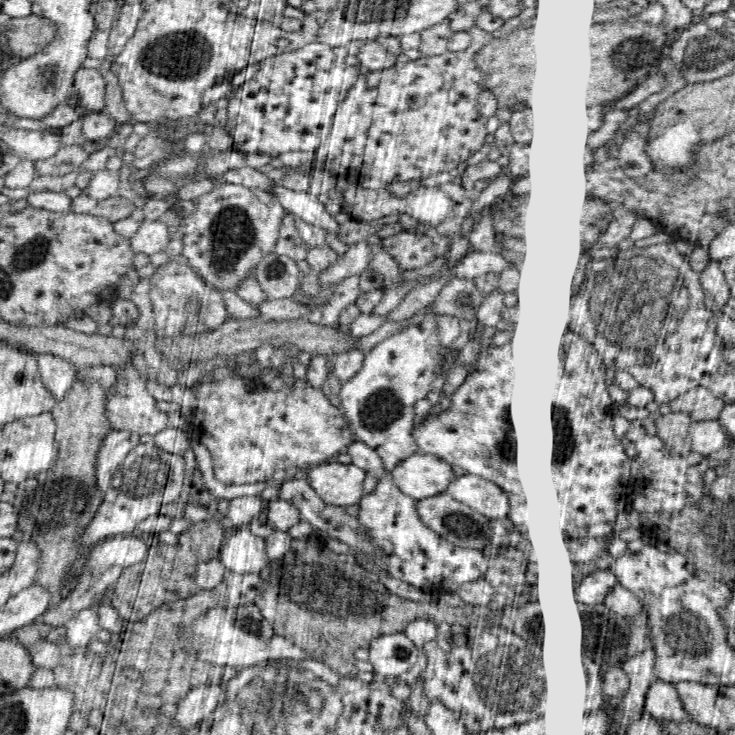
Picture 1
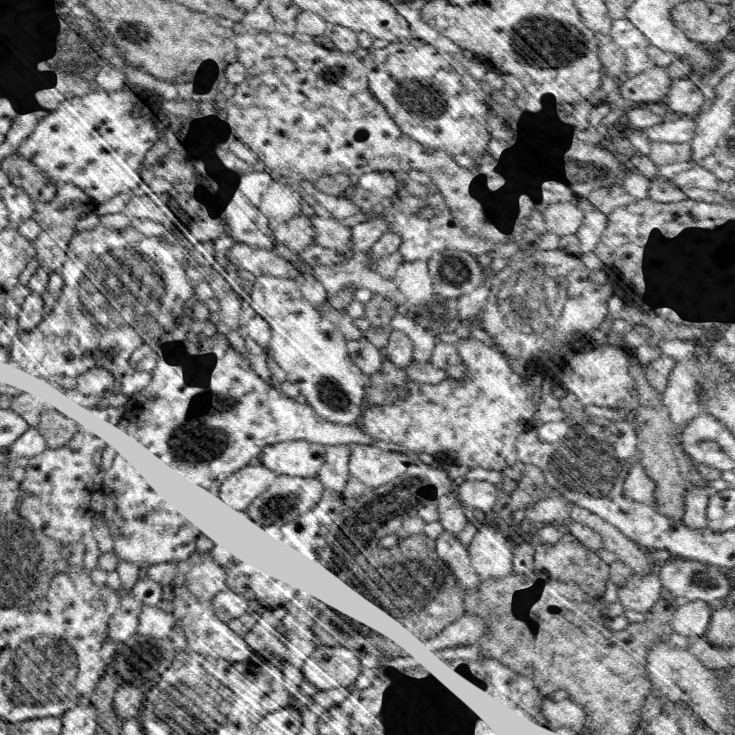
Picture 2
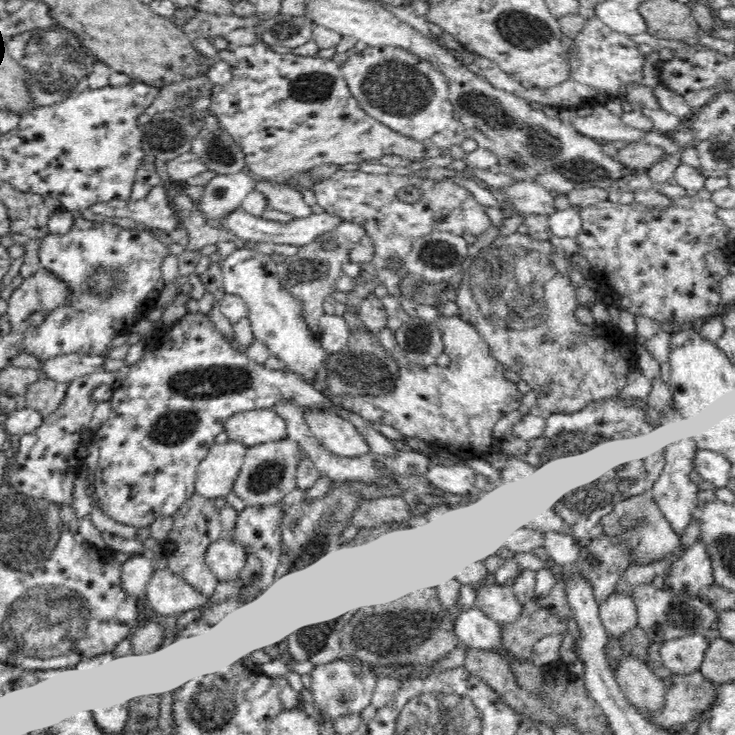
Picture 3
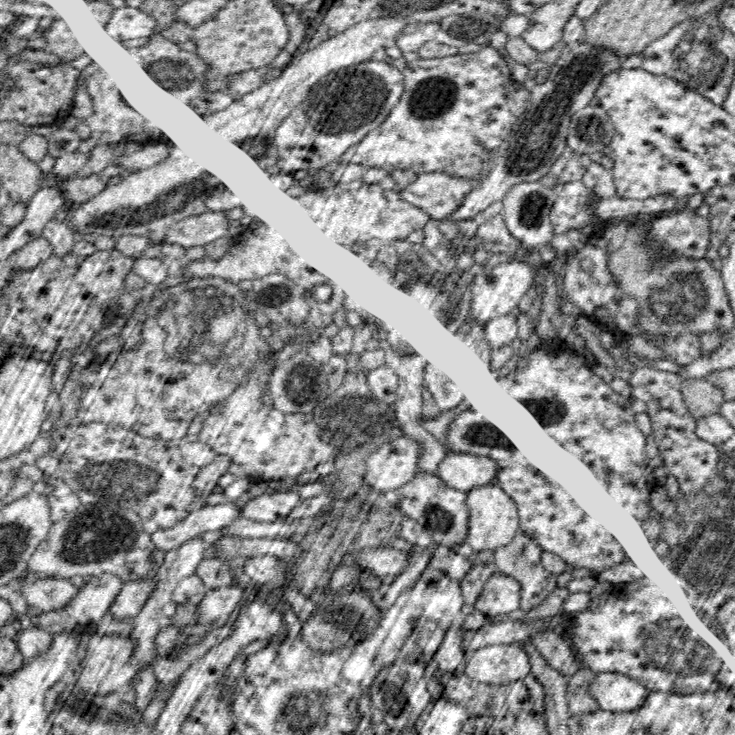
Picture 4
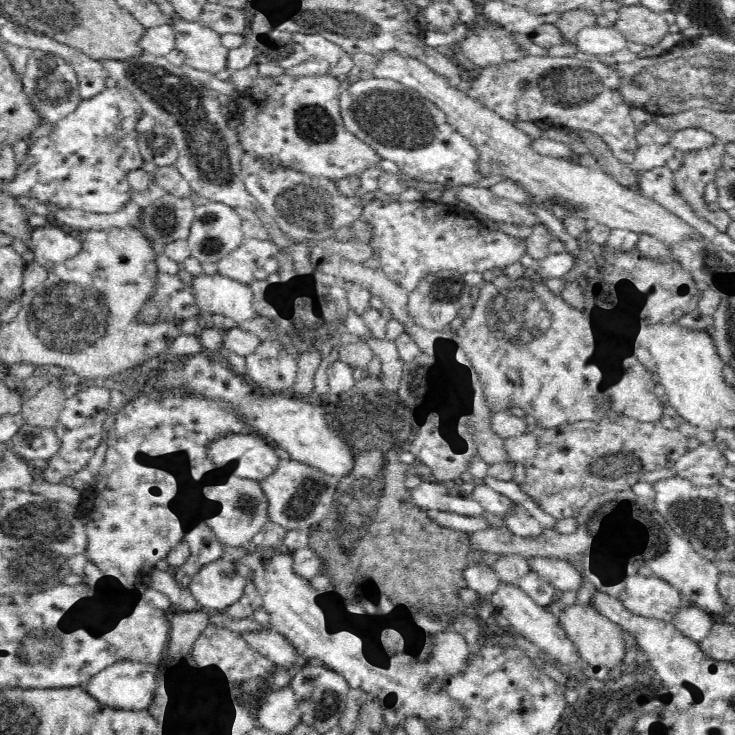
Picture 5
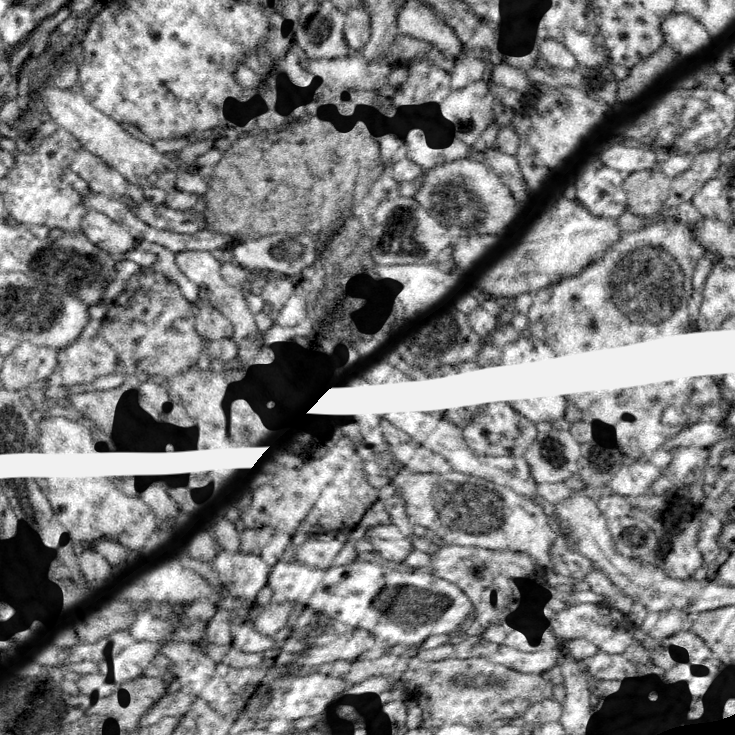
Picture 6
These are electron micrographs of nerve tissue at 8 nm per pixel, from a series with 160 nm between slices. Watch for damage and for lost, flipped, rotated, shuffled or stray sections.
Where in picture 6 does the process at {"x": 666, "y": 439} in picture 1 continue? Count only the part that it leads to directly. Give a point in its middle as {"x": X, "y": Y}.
{"x": 647, "y": 190}

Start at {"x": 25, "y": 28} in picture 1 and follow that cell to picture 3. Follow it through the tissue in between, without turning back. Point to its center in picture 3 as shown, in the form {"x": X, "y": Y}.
{"x": 668, "y": 18}

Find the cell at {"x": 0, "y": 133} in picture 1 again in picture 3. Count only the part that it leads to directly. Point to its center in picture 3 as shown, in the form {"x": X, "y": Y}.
{"x": 602, "y": 126}

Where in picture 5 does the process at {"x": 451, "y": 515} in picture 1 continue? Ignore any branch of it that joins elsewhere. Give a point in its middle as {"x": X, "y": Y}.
{"x": 298, "y": 496}

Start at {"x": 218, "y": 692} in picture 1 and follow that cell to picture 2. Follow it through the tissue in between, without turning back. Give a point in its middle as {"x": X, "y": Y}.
{"x": 563, "y": 714}

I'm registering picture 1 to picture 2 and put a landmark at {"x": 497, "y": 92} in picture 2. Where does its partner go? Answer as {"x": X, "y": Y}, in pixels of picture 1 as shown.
{"x": 230, "y": 104}

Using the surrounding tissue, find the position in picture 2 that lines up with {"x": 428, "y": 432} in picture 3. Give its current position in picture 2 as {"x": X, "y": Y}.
{"x": 449, "y": 449}

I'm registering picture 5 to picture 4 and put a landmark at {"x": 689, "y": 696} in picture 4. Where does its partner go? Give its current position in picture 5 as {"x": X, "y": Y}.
{"x": 42, "y": 693}

